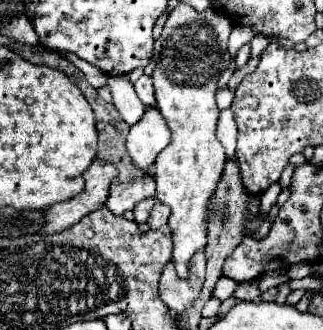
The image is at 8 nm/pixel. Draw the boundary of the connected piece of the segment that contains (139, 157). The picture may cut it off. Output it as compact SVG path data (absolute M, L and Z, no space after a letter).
M146 108L144 116L130 128L126 148L132 162L144 170L152 168L156 156L168 146L170 130L158 108Z

